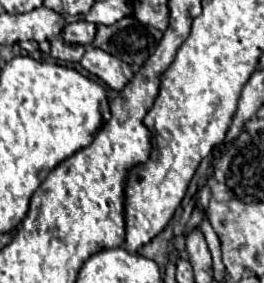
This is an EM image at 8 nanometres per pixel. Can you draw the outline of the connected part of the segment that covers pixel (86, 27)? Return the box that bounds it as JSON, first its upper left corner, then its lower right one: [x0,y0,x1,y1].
[62,21,96,45]

